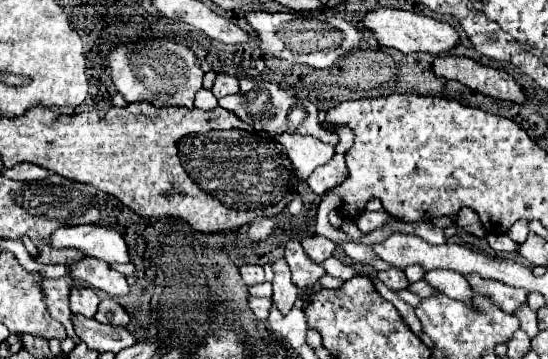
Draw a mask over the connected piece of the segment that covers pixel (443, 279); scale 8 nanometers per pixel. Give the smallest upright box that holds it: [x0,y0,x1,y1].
[425,270,473,304]

